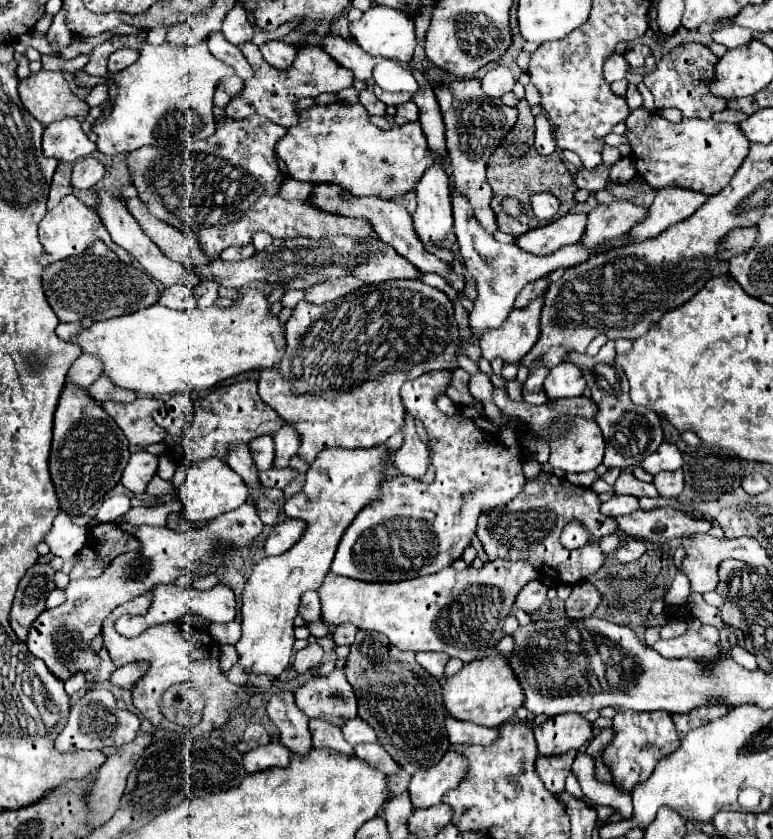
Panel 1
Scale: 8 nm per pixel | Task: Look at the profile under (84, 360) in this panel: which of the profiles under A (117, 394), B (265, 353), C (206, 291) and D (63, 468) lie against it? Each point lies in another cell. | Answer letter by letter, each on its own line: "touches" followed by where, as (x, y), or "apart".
A: touches (93, 381)
B: touches (96, 359)
C: apart
D: touches (75, 388)

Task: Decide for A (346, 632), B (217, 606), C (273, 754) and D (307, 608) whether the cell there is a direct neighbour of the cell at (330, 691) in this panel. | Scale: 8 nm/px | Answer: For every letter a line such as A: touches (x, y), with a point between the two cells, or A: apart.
A: apart
B: apart
C: apart
D: apart

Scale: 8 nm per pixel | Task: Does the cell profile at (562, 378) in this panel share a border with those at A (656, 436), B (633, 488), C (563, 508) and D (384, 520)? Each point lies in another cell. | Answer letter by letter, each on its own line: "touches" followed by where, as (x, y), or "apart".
A: touches (580, 369)
B: apart
C: apart
D: touches (566, 397)

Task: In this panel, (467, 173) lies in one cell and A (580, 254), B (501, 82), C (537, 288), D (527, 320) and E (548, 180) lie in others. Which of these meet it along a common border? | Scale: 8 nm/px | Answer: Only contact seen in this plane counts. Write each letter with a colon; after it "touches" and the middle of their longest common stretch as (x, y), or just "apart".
A: touches (471, 206)
B: touches (485, 93)
C: apart
D: apart
E: touches (486, 164)

